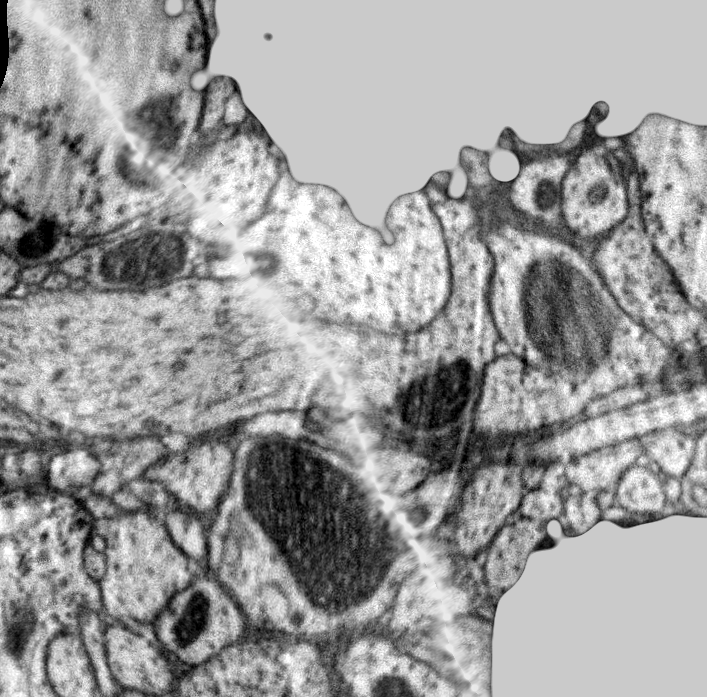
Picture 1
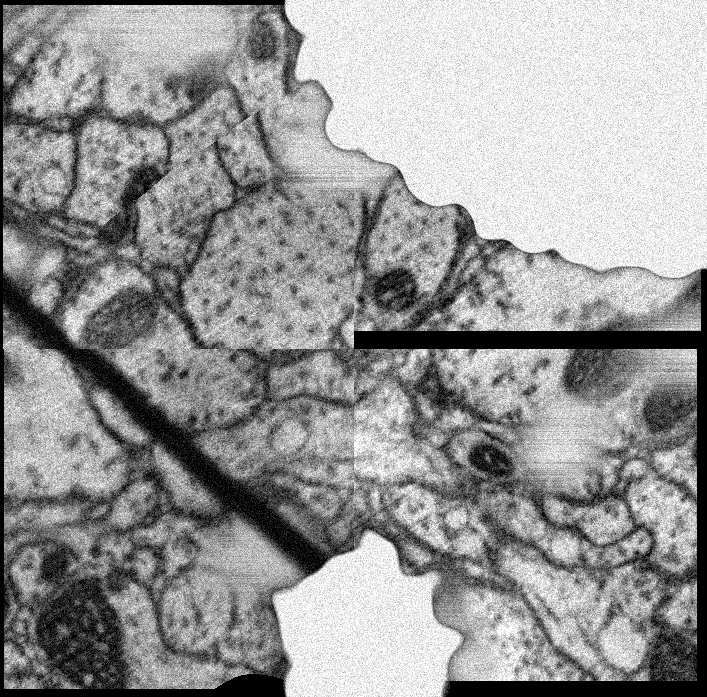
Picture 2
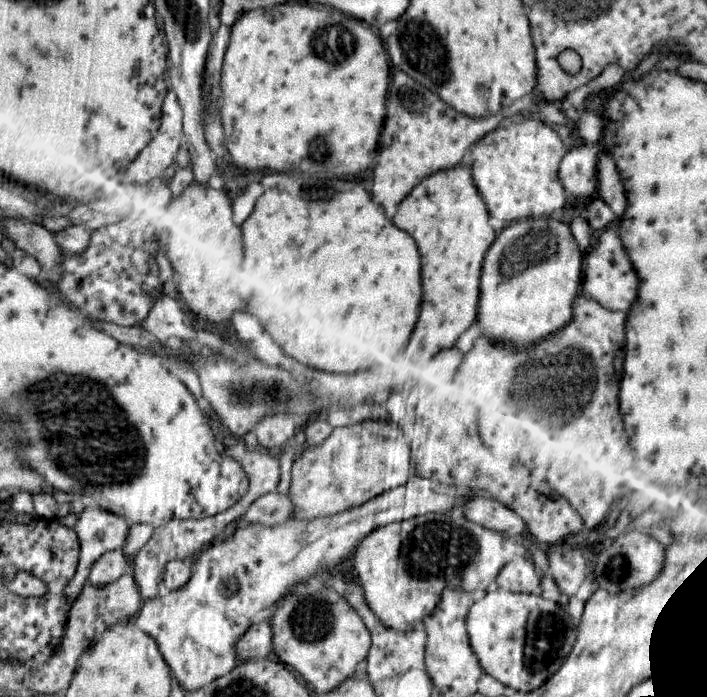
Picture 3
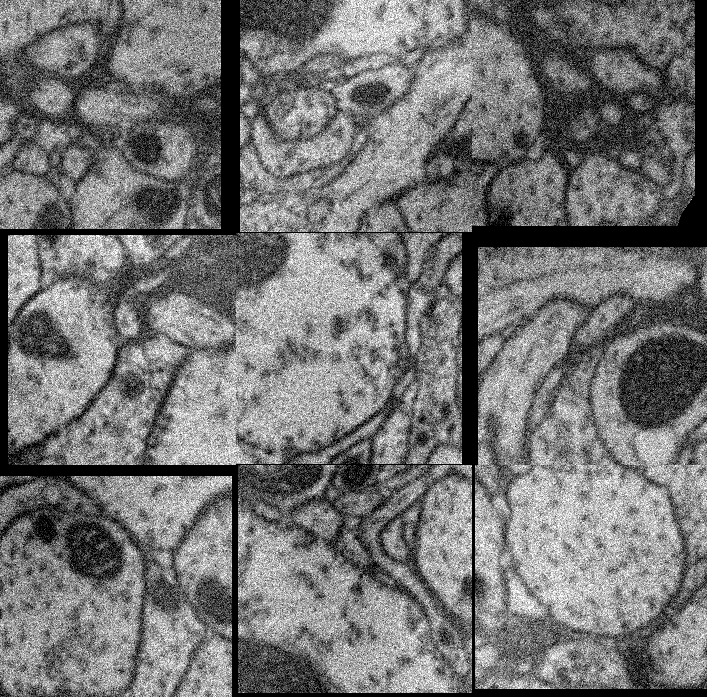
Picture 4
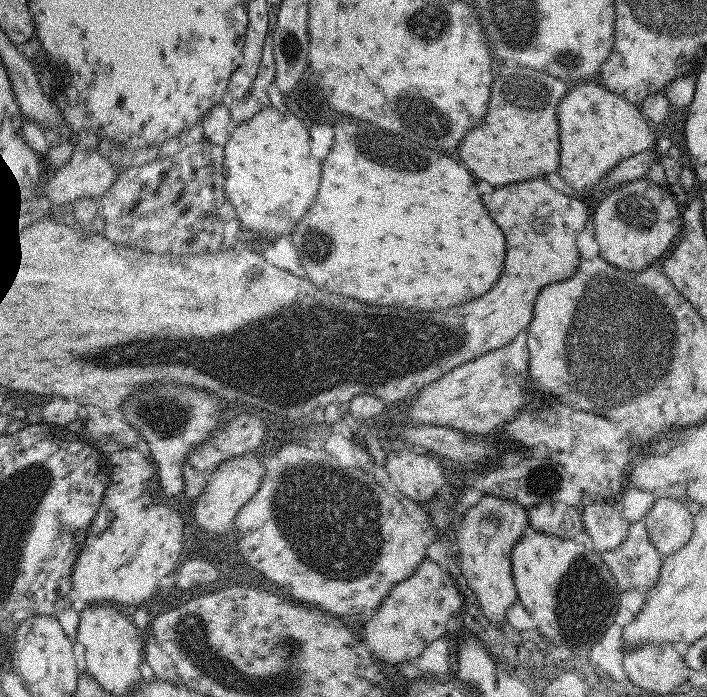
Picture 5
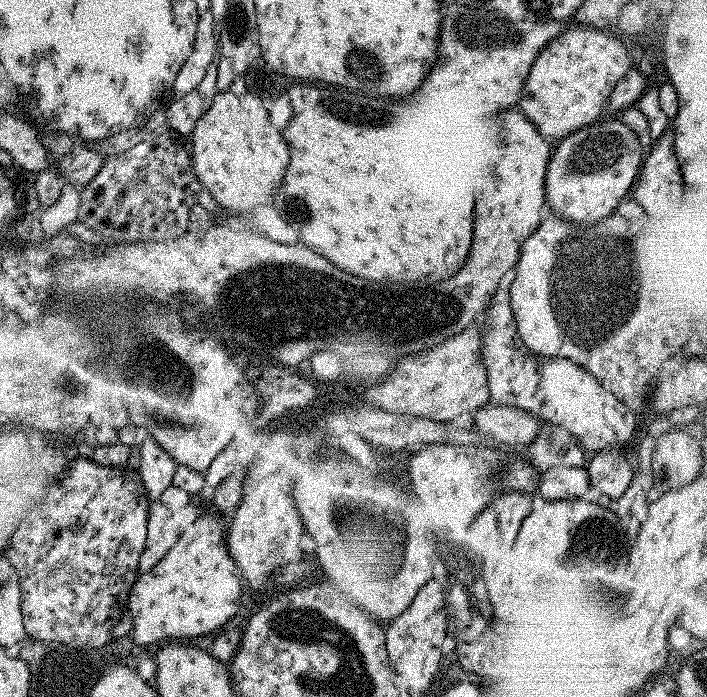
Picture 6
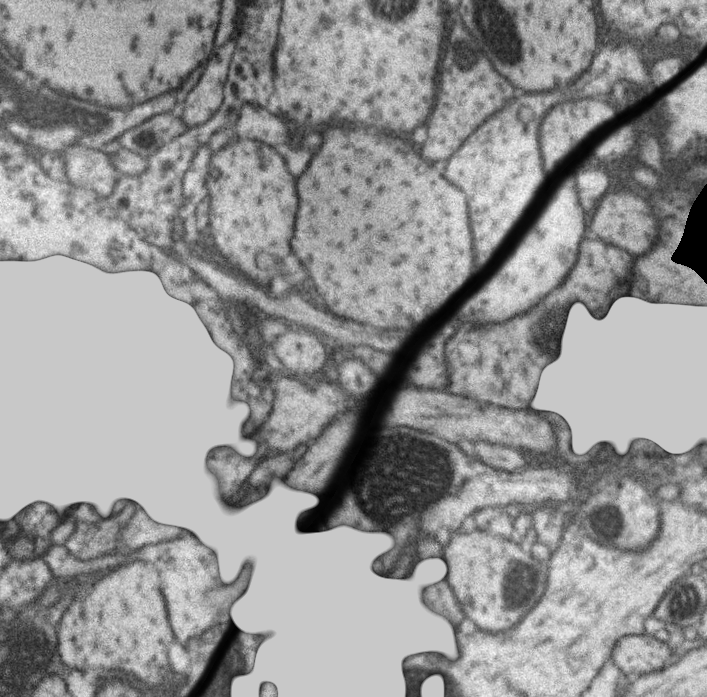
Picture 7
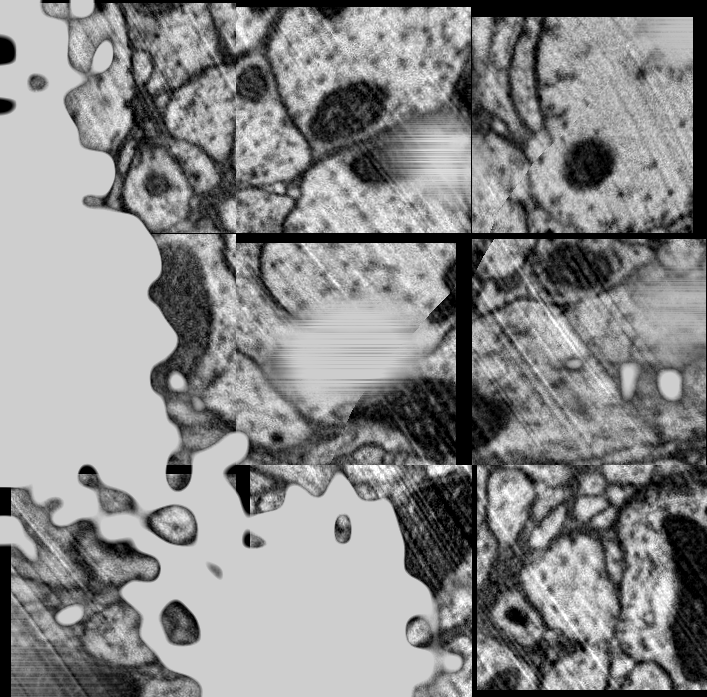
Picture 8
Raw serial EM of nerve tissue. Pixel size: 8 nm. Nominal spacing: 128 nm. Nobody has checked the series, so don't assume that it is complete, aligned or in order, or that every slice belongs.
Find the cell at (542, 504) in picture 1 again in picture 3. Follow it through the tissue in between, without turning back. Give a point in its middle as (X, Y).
(520, 576)

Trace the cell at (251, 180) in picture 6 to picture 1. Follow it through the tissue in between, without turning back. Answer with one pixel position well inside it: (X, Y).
(223, 195)

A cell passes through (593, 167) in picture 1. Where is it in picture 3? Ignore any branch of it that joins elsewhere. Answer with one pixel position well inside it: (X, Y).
(531, 273)

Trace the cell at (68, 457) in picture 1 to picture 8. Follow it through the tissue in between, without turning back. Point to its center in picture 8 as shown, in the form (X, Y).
(637, 468)

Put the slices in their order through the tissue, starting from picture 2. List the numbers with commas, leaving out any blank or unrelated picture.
2, 4, 7, 3, 6, 5, 8, 1

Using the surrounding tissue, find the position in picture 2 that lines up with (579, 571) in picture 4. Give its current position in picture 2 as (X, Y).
(309, 293)

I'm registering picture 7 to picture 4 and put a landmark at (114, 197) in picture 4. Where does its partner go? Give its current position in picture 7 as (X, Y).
(583, 583)

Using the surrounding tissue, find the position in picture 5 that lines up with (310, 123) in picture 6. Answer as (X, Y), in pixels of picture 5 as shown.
(353, 163)

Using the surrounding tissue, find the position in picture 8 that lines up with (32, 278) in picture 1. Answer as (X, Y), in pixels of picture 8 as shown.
(663, 274)

